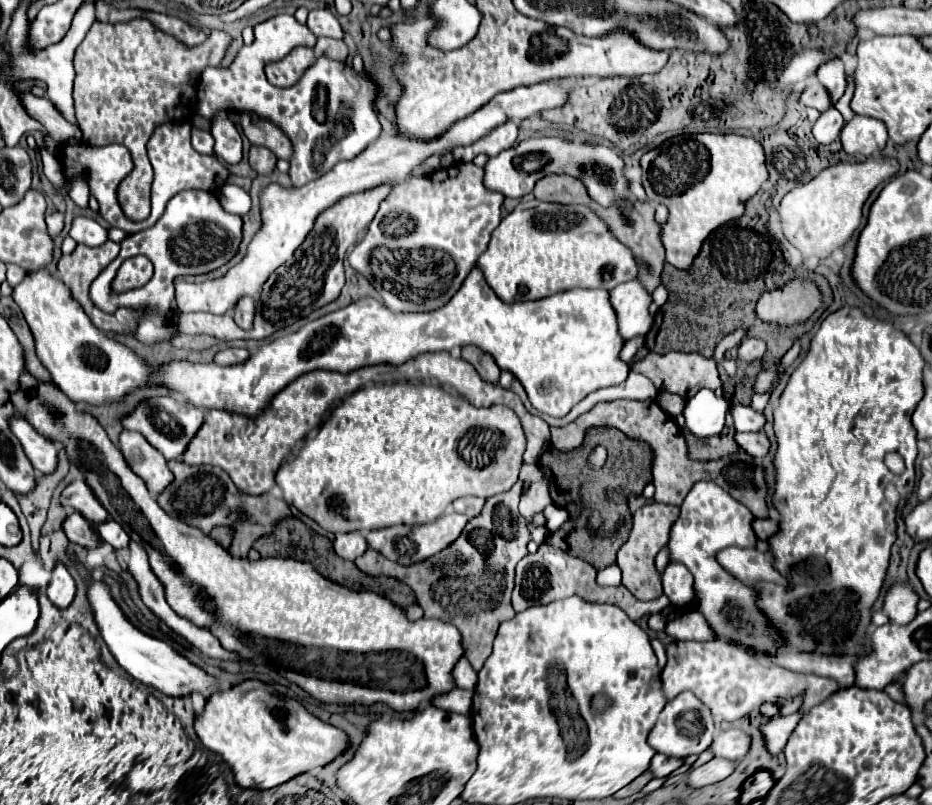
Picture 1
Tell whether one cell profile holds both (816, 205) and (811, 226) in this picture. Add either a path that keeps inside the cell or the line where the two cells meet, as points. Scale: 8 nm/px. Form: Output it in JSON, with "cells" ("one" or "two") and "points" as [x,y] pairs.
{"cells":"one","points":[[809,215]]}

